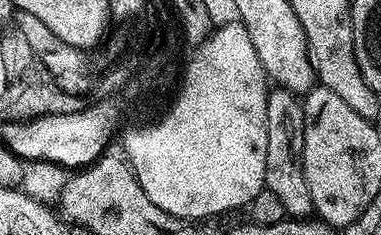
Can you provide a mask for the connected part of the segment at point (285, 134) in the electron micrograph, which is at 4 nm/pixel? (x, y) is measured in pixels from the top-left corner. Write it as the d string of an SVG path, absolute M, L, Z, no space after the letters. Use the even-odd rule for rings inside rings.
M272 88L267 95L267 143L265 145L266 192L279 200L286 216L291 219L307 219L313 213L313 199L309 199L309 186L305 184L303 170L303 103L296 94L287 89Z

